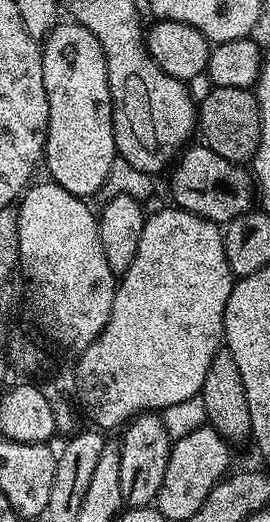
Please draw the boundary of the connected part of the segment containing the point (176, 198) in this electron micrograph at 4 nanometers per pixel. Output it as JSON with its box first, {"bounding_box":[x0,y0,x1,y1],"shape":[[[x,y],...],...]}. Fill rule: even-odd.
{"bounding_box":[171,143,254,223],"shape":[[[192,143],[179,154],[178,160],[171,166],[172,173],[172,201],[178,209],[185,209],[194,215],[206,218],[207,221],[227,223],[238,215],[249,212],[254,205],[254,178],[244,165],[235,165],[232,161],[222,159],[203,143]]]}

